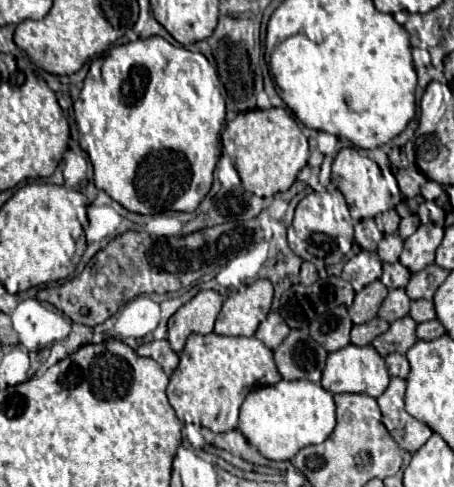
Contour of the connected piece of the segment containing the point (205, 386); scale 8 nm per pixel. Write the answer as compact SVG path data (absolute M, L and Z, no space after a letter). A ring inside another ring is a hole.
M192 334L180 354L180 364L170 376L168 400L184 424L200 424L212 432L228 432L238 426L240 404L246 394L262 384L282 380L272 350L268 350L258 338L230 338L218 334Z

